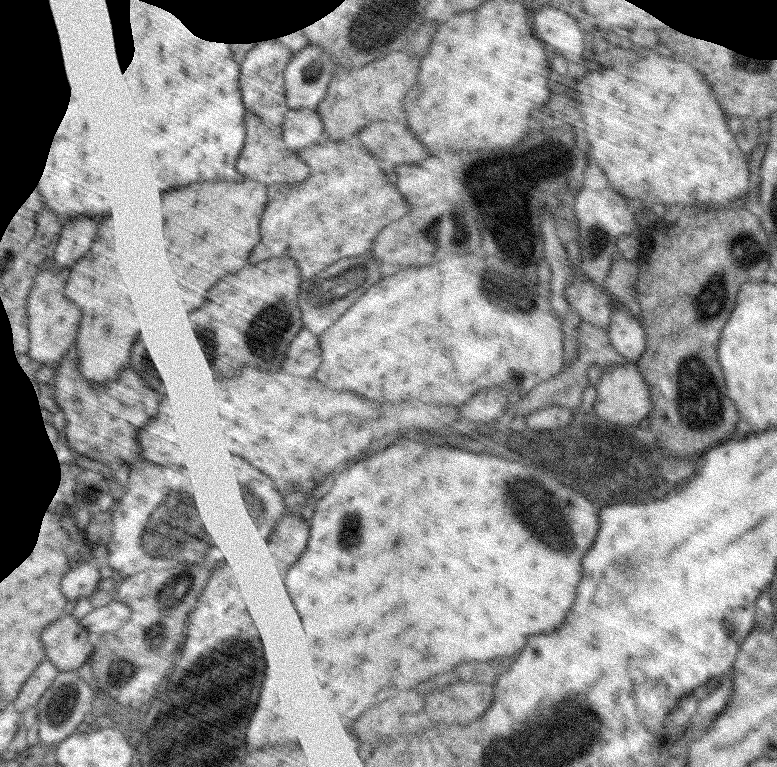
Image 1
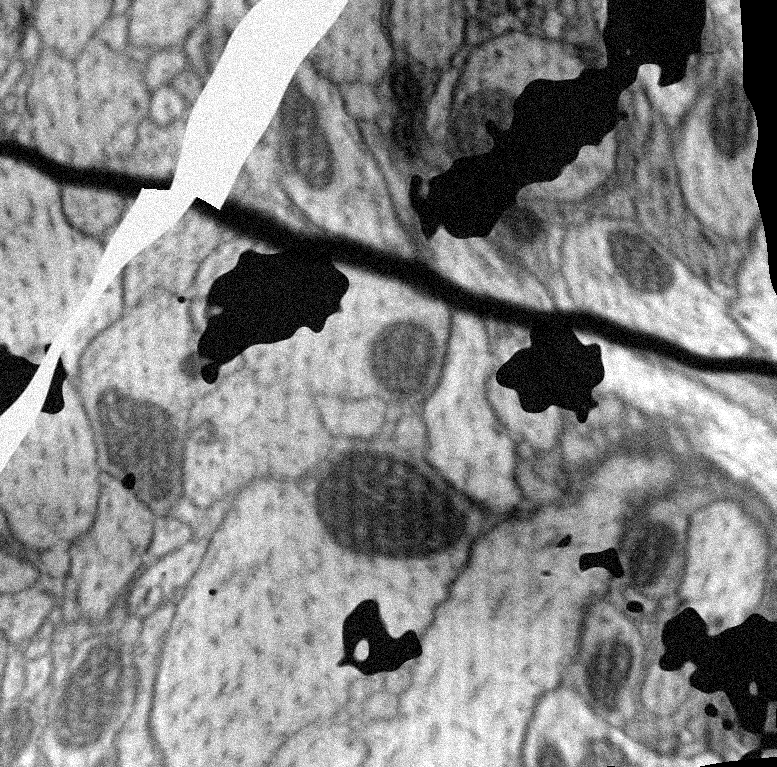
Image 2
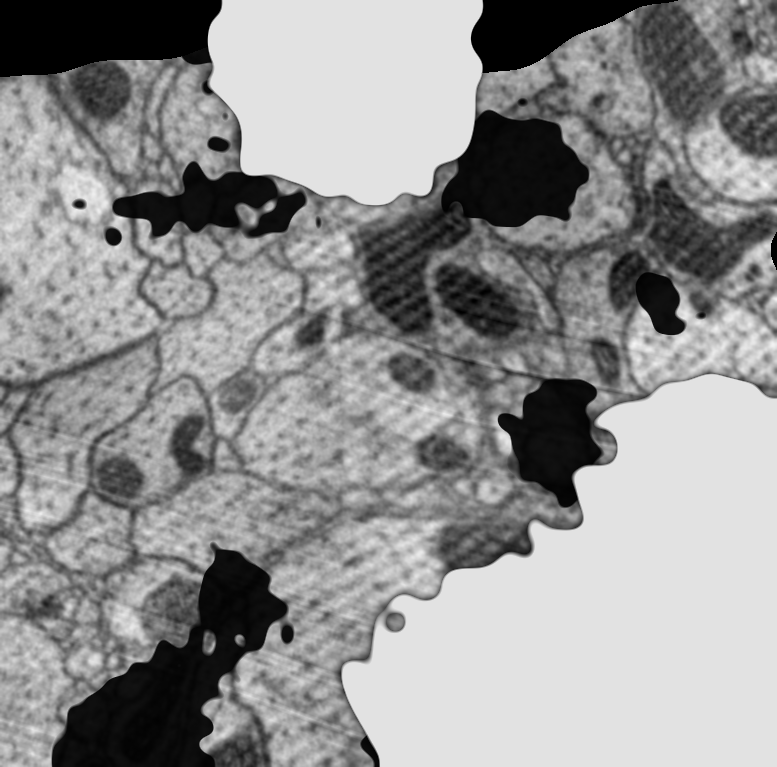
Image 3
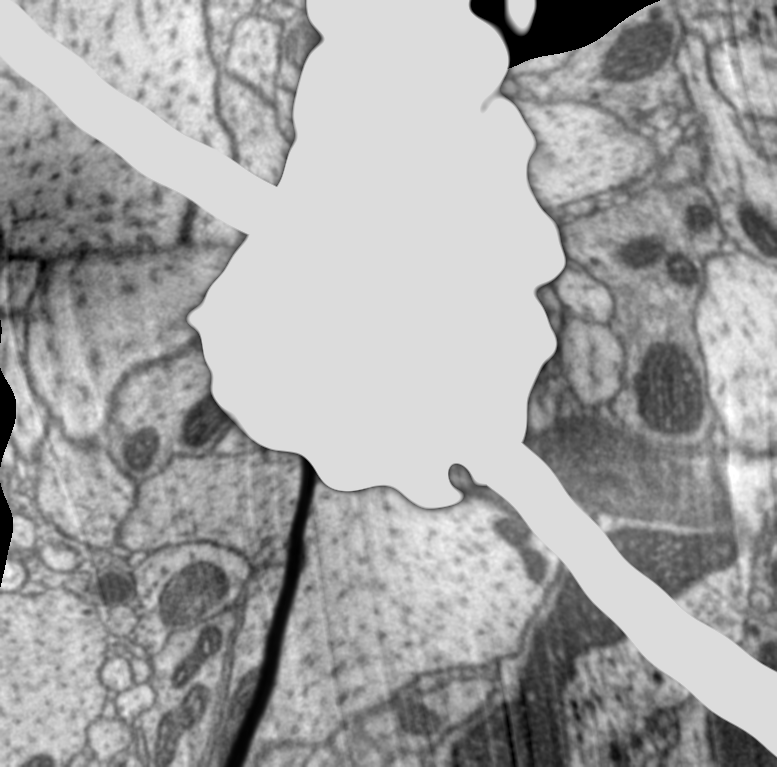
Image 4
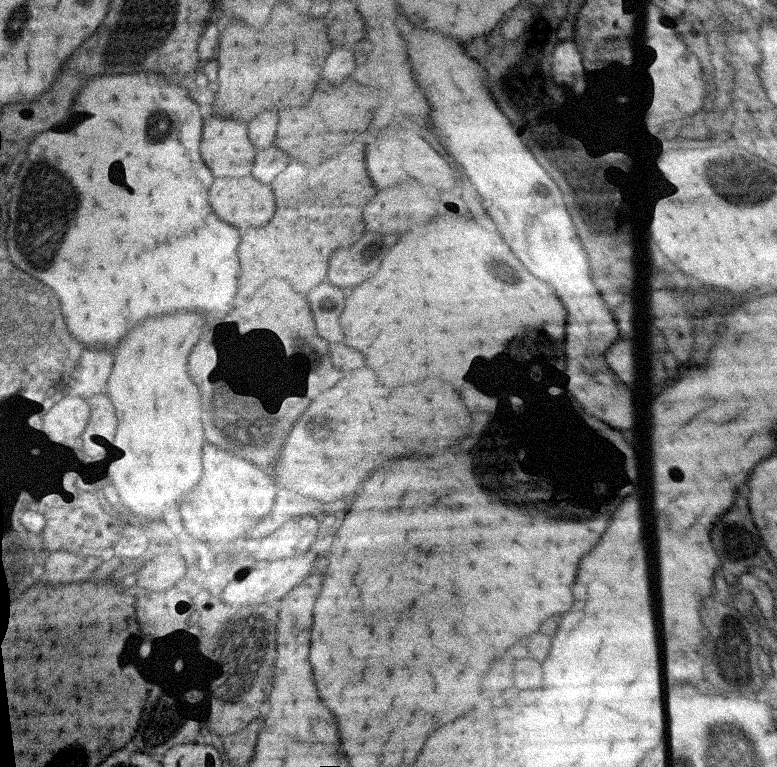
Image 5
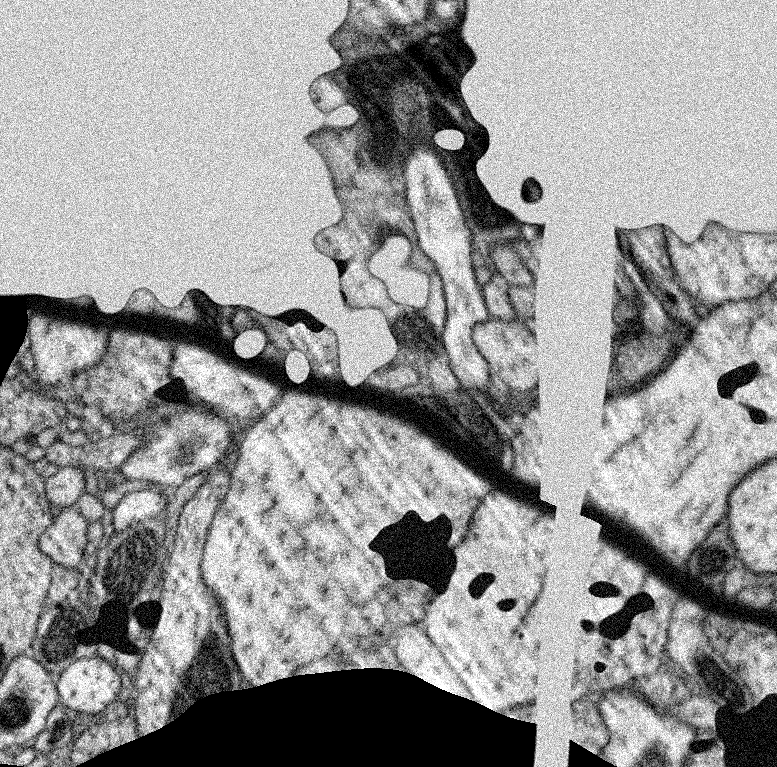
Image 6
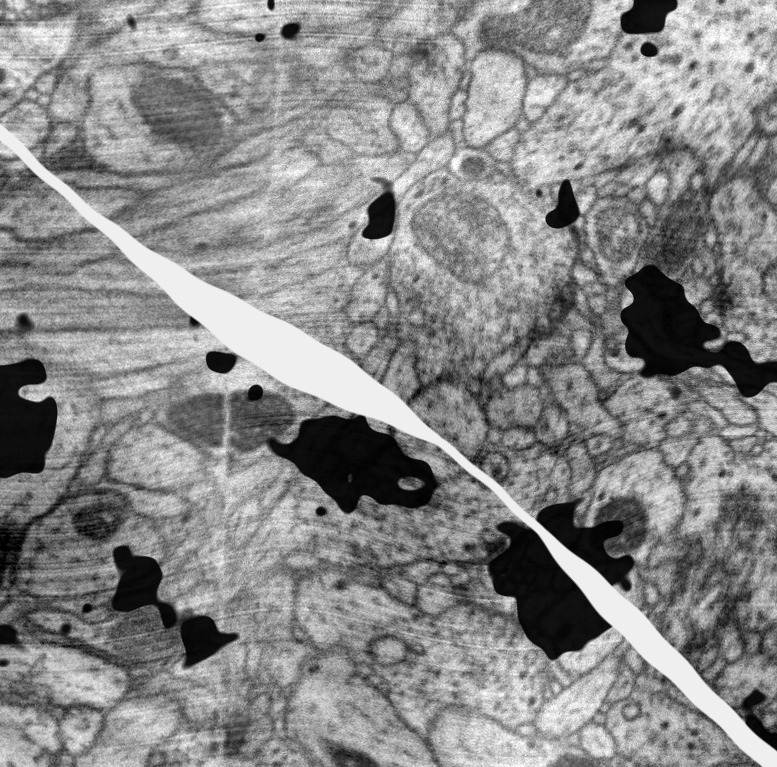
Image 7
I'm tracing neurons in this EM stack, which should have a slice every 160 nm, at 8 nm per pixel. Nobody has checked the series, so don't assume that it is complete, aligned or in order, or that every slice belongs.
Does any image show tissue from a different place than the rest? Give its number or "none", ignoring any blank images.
7

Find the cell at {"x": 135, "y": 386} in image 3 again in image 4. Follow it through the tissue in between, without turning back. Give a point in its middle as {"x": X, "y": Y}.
{"x": 95, "y": 309}

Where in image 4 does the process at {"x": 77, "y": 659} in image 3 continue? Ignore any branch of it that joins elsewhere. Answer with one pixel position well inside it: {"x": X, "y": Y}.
{"x": 117, "y": 675}

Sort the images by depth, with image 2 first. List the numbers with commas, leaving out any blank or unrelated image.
2, 5, 6, 3, 1, 4

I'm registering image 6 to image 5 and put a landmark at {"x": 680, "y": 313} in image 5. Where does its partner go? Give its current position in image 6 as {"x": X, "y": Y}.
{"x": 679, "y": 311}

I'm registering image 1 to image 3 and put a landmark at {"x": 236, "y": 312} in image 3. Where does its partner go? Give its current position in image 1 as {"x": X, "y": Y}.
{"x": 333, "y": 208}

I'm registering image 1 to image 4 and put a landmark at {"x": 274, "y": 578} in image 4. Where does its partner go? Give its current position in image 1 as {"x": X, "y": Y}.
{"x": 299, "y": 517}

